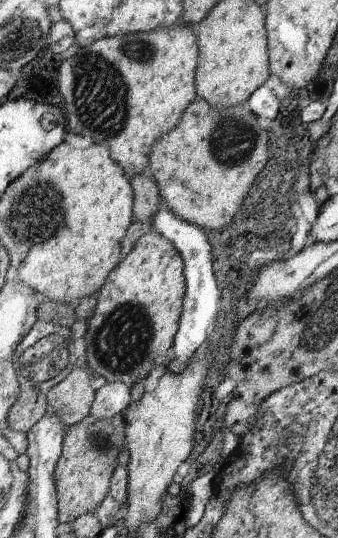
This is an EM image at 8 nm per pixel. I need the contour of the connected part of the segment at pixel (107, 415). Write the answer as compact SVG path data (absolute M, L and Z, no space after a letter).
M118 381L108 382L97 392L93 404L93 415L99 419L111 419L124 414L133 402L133 389L130 385Z

